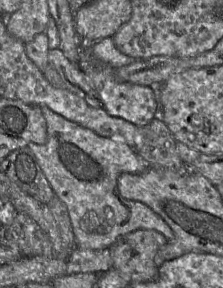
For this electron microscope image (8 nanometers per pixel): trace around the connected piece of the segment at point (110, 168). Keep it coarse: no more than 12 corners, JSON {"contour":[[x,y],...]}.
{"contour":[[45,105],[29,143],[66,205],[77,246],[106,249],[138,229],[174,231],[122,197],[121,173],[149,167],[131,146]]}

